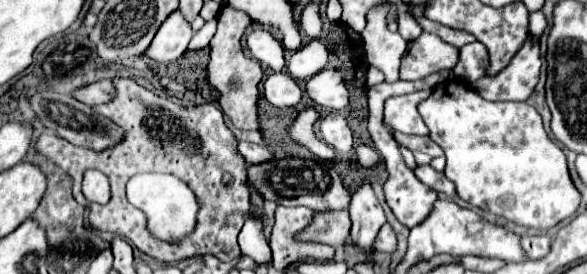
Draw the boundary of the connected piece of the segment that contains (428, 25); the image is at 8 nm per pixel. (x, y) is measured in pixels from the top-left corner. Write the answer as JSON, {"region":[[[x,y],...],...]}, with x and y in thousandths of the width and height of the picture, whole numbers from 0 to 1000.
{"region":[[[709,62],[709,77],[712,77],[712,91],[716,91],[722,113],[746,128],[753,150],[760,150],[763,164],[773,164],[777,179],[784,179],[787,164],[797,164],[797,157],[807,157],[807,150],[811,150],[807,128],[801,128],[801,120],[794,120],[794,113],[780,113],[780,106],[756,99],[756,91],[739,84],[739,77],[726,69],[726,62]]]}

